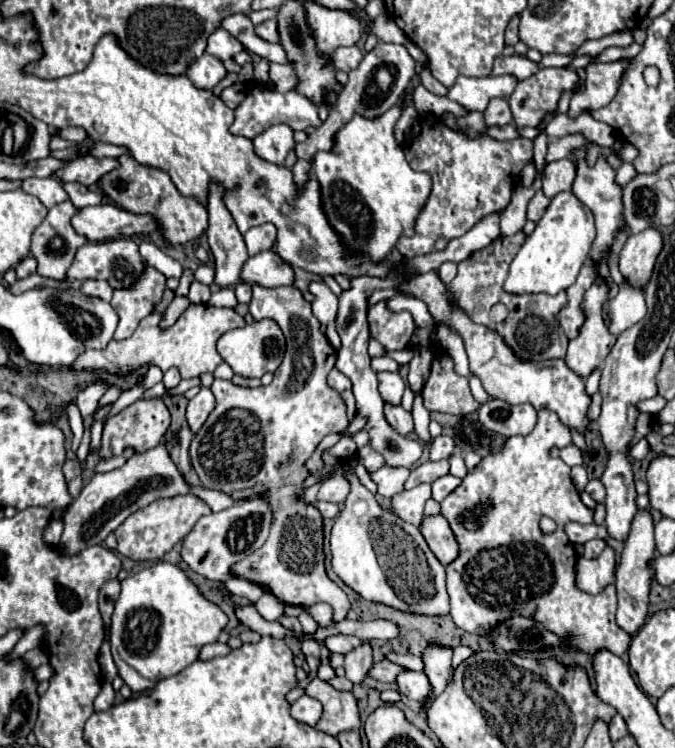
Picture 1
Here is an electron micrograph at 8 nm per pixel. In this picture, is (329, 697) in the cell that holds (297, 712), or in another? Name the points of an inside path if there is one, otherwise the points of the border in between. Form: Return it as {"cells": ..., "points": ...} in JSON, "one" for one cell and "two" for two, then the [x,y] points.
{"cells":"two","points":[[304,694],[319,700],[323,705],[323,715],[315,727]]}

